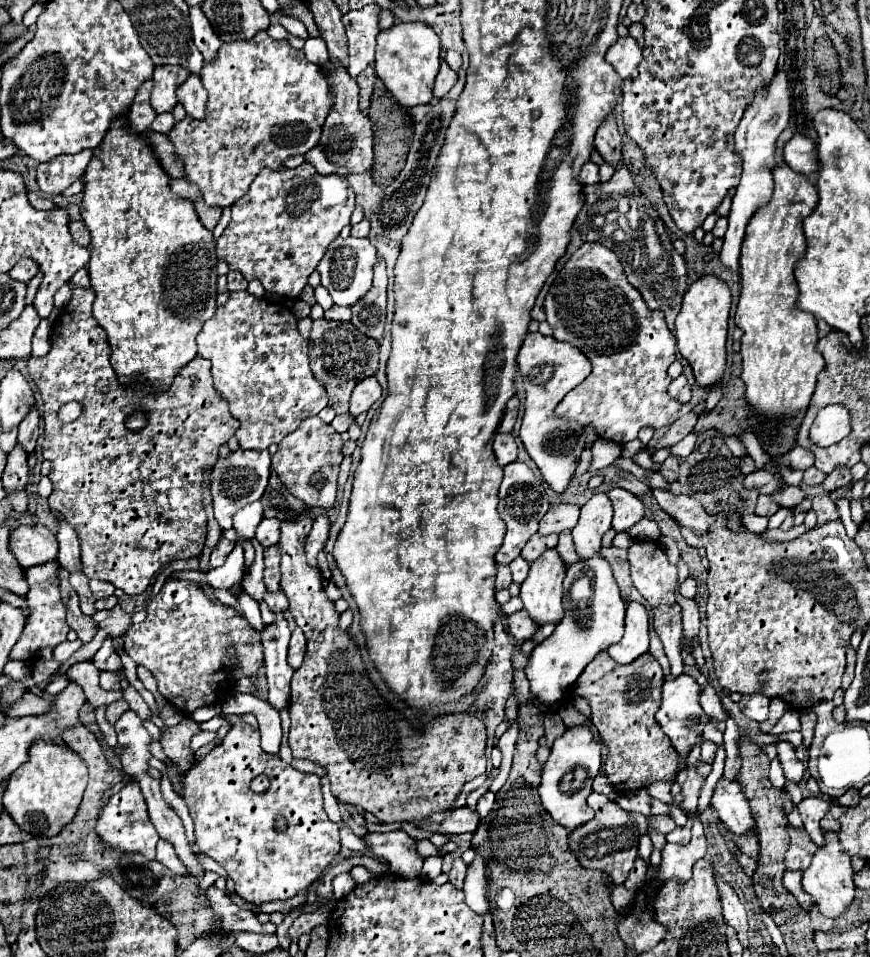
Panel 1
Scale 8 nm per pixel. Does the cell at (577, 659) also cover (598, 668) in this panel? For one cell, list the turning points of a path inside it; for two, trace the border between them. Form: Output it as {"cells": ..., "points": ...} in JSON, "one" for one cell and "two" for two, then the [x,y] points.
{"cells":"two","points":[[567,695],[568,688],[577,681],[579,675],[595,658],[595,655],[606,650]]}

